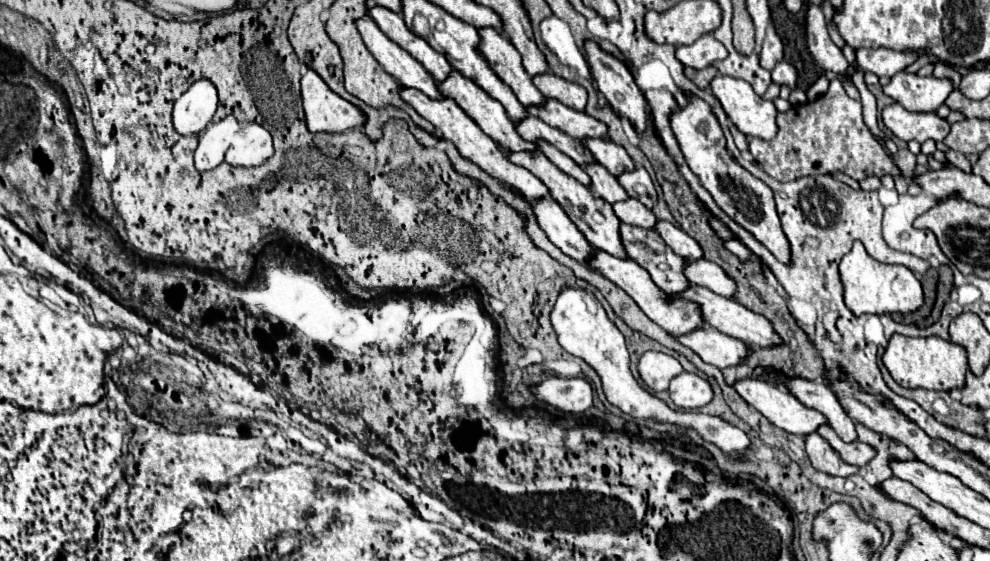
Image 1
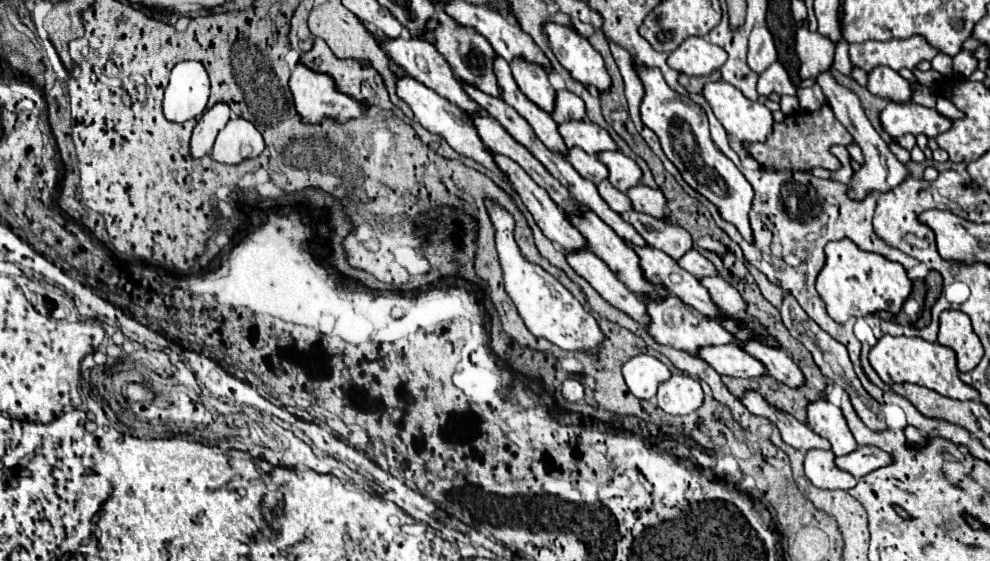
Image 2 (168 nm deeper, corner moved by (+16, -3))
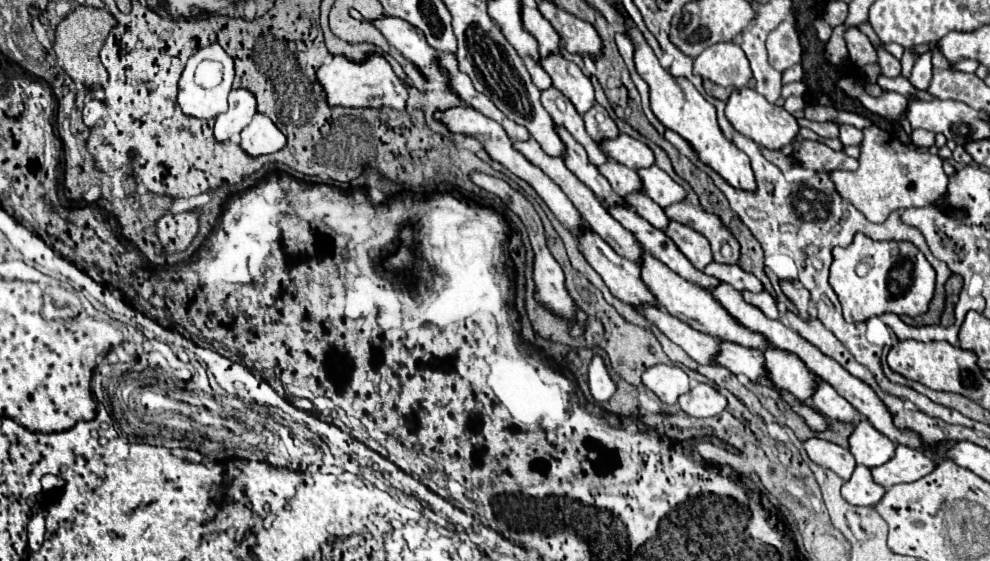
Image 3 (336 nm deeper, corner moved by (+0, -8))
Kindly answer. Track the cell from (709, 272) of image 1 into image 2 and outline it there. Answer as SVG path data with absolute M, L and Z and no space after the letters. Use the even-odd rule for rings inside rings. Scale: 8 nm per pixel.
M704 277L702 285L710 291L712 301L718 307L726 309L732 315L746 315L748 305L744 303L742 295L728 281L724 281L722 277Z

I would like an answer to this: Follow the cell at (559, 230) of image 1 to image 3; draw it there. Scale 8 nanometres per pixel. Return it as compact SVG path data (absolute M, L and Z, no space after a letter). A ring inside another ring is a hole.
M642 304L636 310L648 322L652 322L666 338L670 338L674 344L678 344L690 358L694 358L700 364L714 364L712 356L718 352L718 340L716 338L694 330L692 326L688 326L682 320L664 312L660 306Z

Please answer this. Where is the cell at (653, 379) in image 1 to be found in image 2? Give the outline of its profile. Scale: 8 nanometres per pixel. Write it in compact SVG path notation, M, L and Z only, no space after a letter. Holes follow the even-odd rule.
M636 355L632 357L624 369L624 379L628 389L638 397L638 399L652 399L658 391L658 385L670 379L670 369L658 361L656 357L650 355Z

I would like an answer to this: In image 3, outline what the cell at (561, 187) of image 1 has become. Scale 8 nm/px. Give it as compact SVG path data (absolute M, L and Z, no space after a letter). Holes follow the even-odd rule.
M642 250L642 262L640 262L640 278L644 280L648 290L656 296L658 304L664 310L668 310L672 316L680 318L694 330L708 332L710 336L714 336L718 340L730 340L730 342L736 342L736 344L742 344L748 348L760 348L760 350L768 348L766 340L760 334L748 332L744 326L736 324L736 320L732 320L732 316L728 316L728 312L724 312L724 308L720 308L720 304L712 298L712 294L708 290L684 280L682 276L672 272L666 264L662 264L650 252L644 252L644 250Z

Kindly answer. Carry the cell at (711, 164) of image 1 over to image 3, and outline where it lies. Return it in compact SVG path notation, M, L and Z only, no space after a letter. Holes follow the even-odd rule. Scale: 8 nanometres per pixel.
M628 20L628 36L634 42L634 62L638 74L648 82L650 86L650 102L652 102L652 112L654 116L668 128L680 134L692 150L698 154L700 162L710 166L714 172L718 172L732 188L738 190L756 190L756 178L750 166L750 160L744 152L740 152L730 140L724 138L718 120L716 120L716 108L704 100L704 96L686 80L686 78L674 78L668 70L664 70L658 64L658 58L654 56L652 48L644 42L644 36L634 28L634 24Z

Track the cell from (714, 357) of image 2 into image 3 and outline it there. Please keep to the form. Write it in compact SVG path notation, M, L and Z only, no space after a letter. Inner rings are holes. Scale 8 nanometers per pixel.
M768 348L764 350L764 368L776 388L786 390L800 402L812 406L810 396L812 388L816 388L818 376L812 374L798 356Z

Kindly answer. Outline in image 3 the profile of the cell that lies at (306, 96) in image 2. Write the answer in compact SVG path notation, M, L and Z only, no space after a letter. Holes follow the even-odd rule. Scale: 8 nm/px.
M344 56L328 58L316 72L318 82L326 92L326 100L330 106L342 108L394 108L404 110L408 92L406 86L396 78L390 64L382 56L370 56L364 64L352 64L344 60Z

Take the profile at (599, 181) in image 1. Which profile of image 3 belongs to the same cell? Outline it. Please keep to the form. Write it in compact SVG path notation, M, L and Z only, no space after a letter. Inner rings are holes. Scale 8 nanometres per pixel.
M630 192L624 196L626 204L630 204L630 208L644 220L648 220L654 228L666 228L668 218L664 214L664 210L658 204L652 204L652 200L648 200L648 196L644 196L642 192Z

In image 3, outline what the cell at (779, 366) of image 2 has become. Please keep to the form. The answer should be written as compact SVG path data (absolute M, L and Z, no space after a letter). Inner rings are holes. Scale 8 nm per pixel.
M818 380L814 394L812 394L812 402L822 414L826 414L830 418L848 420L848 422L852 422L856 418L856 410L840 394L836 394L836 390L824 380Z

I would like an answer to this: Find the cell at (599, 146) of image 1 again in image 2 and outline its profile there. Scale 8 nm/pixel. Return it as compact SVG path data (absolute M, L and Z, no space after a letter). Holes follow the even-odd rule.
M604 151L598 155L598 159L610 169L608 181L618 187L620 191L628 191L642 181L642 169L636 165L634 159L626 157L620 151Z

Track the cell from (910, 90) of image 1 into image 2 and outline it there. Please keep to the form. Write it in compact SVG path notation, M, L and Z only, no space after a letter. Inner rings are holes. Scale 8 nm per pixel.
M874 67L868 73L868 91L872 95L884 97L884 99L890 99L890 101L896 101L896 103L910 101L910 95L912 95L910 81L902 79L890 67Z

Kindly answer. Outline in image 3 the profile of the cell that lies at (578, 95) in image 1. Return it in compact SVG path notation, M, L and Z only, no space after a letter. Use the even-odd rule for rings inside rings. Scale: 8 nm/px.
M594 104L584 114L584 122L586 122L586 132L594 138L594 142L600 142L602 138L612 138L612 136L620 134L614 120L608 116L608 112L600 104Z

